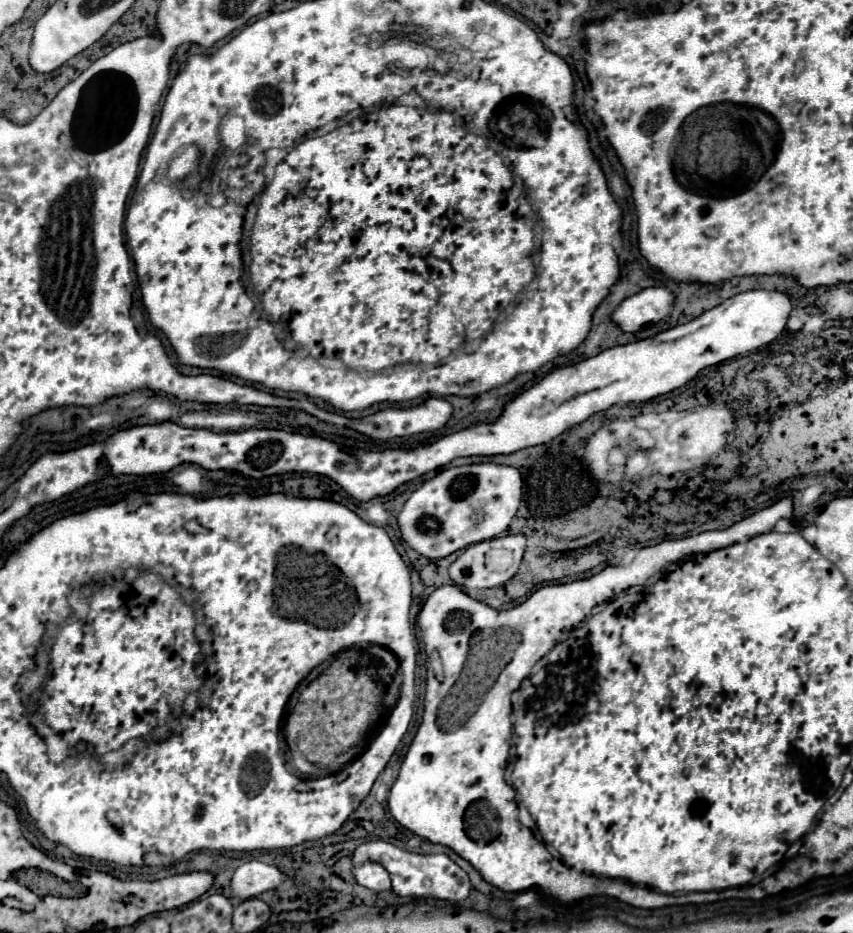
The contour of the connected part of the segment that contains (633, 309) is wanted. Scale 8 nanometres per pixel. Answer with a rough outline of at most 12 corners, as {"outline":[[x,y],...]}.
{"outline":[[648,287],[616,307],[622,331],[662,321],[674,305],[666,287]]}

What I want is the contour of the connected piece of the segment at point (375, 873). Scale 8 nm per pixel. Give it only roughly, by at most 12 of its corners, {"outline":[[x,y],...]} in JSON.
{"outline":[[368,861],[354,869],[360,885],[390,889],[388,871]]}

